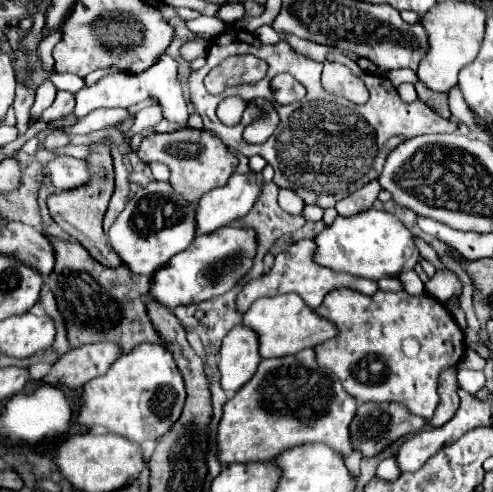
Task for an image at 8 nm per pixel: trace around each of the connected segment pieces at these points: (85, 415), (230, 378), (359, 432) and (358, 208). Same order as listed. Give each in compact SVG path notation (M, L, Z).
M138 344L128 354L122 354L104 376L82 386L76 424L104 428L108 434L124 436L132 442L160 438L178 420L186 400L184 380L174 364L172 354L162 344Z
M238 324L234 330L226 334L218 354L222 390L224 392L240 390L256 372L260 360L262 358L258 354L256 332Z
M366 402L366 404L358 406L358 412L356 412L356 416L354 416L352 424L350 424L350 436L352 436L354 450L358 450L362 454L362 458L372 458L372 456L380 454L384 448L388 448L400 436L408 436L408 434L418 432L424 424L426 424L424 418L410 414L400 404Z
M372 180L370 184L366 184L364 188L354 192L352 196L348 196L346 200L340 200L336 204L338 214L340 216L354 216L354 214L360 214L360 212L368 210L374 204L374 200L378 198L380 190L382 190L382 186L378 184L378 180Z

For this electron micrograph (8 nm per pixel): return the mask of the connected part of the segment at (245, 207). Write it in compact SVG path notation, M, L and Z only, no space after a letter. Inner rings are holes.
M248 172L232 174L226 186L210 190L194 204L198 234L214 232L244 218L260 196L260 188L262 182L258 176Z

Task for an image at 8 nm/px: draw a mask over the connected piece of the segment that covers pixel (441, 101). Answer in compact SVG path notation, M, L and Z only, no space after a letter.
M422 82L416 84L416 92L418 98L428 104L430 108L434 108L434 112L438 112L442 118L450 118L450 110L448 110L448 96L442 96L438 92L430 92L430 88L426 88Z

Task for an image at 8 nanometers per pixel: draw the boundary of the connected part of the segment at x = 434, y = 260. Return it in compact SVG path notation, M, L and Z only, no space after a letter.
M415 236L413 238L414 244L417 247L420 257L425 258L429 262L431 262L437 270L444 270L445 266L440 261L436 251L427 244L422 238L418 238L418 236Z

